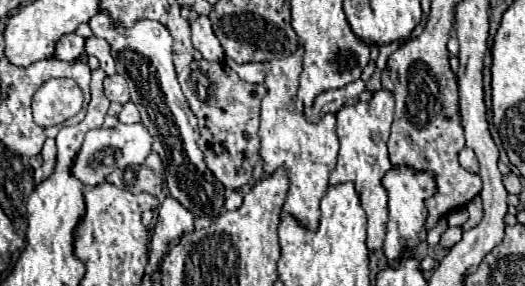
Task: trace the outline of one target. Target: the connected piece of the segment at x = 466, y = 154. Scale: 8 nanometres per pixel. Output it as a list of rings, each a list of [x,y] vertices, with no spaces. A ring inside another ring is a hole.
[[[463,148],[459,152],[459,164],[469,170],[469,172],[479,172],[479,164],[477,164],[477,158],[475,158],[475,152],[471,148]]]

